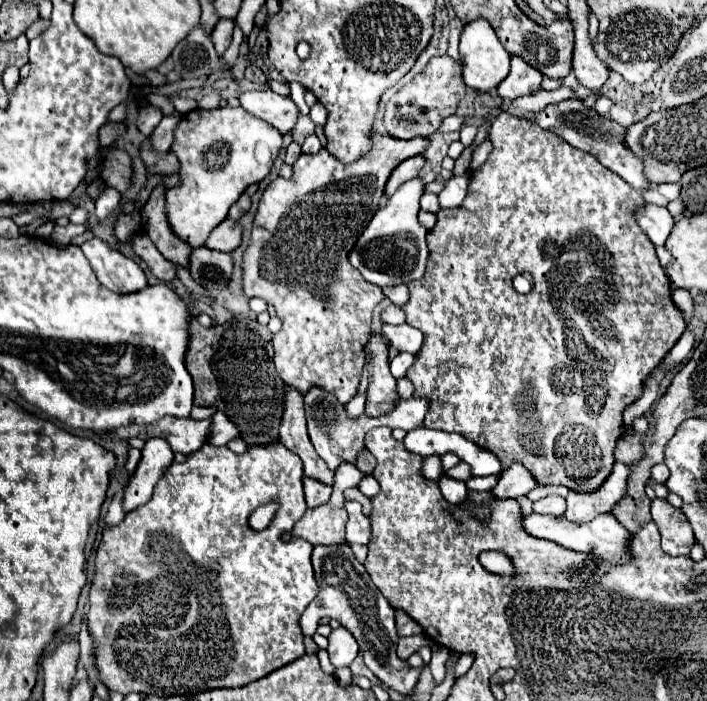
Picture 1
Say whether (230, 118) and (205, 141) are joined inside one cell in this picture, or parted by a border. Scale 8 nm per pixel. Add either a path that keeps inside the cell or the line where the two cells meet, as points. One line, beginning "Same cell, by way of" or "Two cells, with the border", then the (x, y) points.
Same cell, by way of (219, 132)

